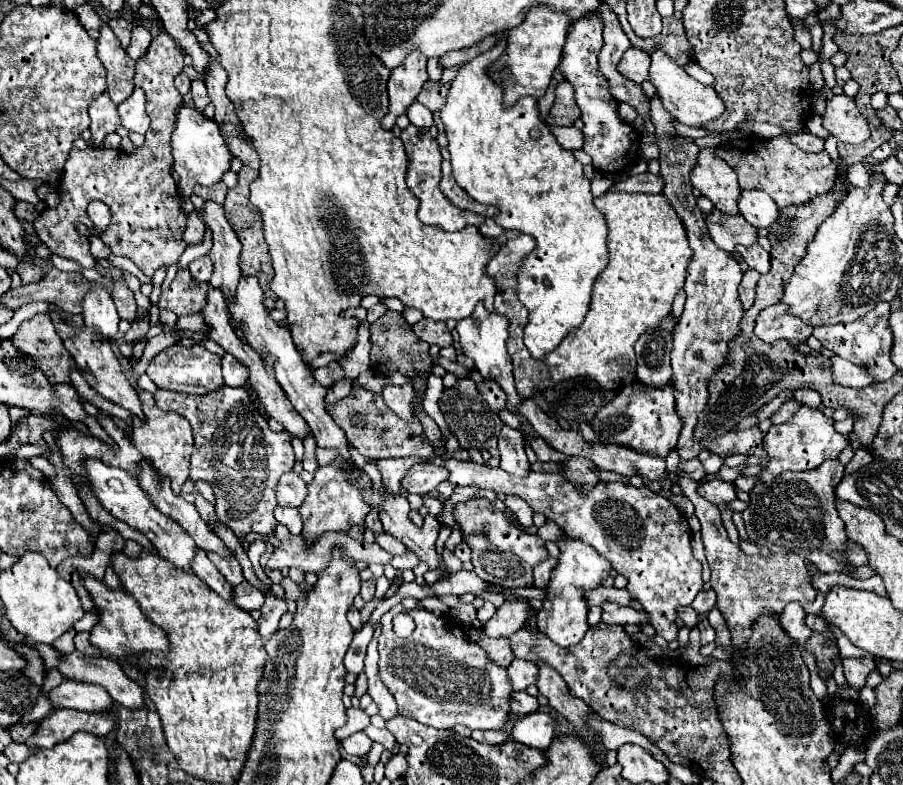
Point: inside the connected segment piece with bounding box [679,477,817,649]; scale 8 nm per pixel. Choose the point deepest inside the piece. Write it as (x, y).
(748, 586)

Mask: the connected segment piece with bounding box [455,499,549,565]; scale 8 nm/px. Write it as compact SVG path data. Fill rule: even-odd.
M469 499L469 501L465 501L465 503L457 503L457 505L455 505L455 521L461 525L463 537L467 537L467 535L471 535L471 533L481 533L481 535L487 537L491 543L495 543L499 549L511 551L511 553L519 555L519 557L525 559L529 565L537 565L537 563L541 563L541 561L545 561L545 559L549 557L549 553L547 553L547 549L545 549L545 541L539 539L537 533L531 533L531 535L529 535L529 533L523 533L523 531L515 529L515 527L507 521L505 513L495 513L495 511L489 509L489 505L491 505L491 503L489 503L487 499Z

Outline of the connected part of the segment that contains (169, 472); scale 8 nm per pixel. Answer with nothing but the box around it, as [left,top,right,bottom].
[131,391,193,495]

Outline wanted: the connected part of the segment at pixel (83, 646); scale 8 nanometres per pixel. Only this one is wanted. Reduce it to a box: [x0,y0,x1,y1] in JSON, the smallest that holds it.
[75,633,101,657]

